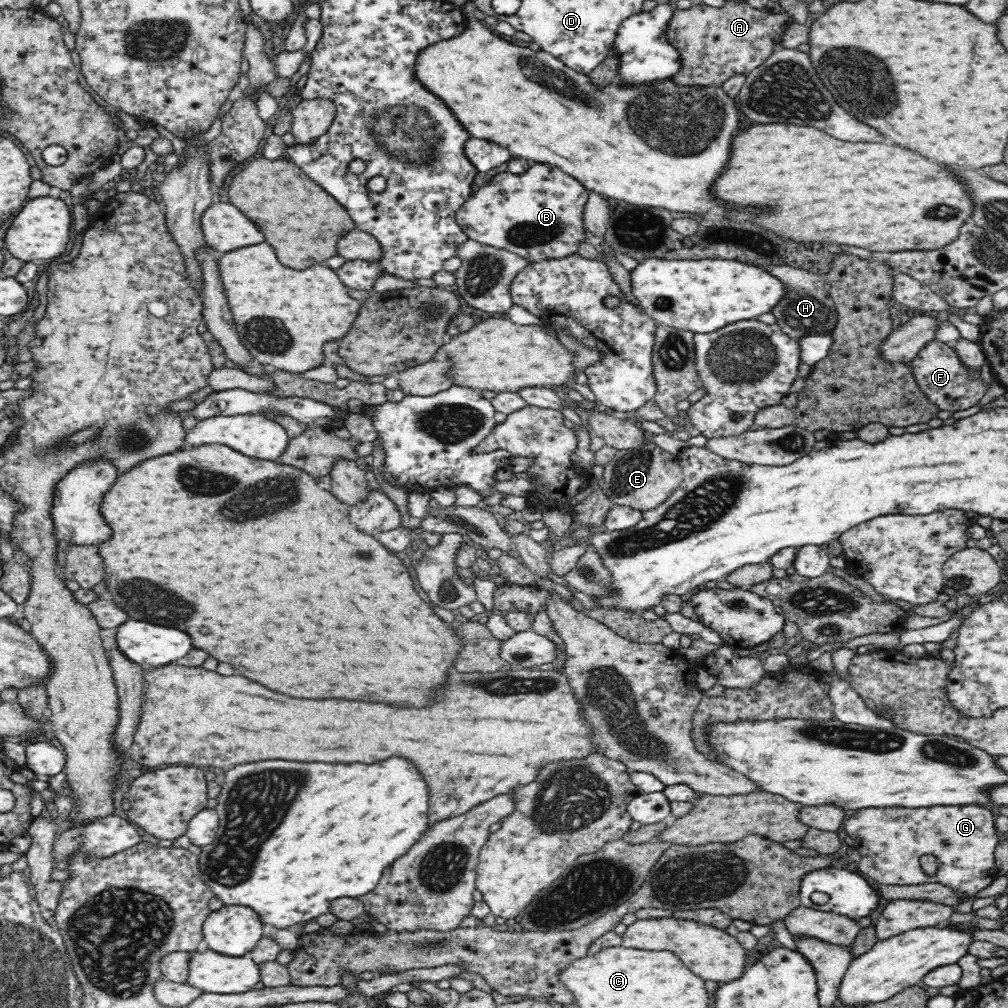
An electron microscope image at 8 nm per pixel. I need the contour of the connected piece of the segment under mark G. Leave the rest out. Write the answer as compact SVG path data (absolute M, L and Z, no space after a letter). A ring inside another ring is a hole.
M982 805L932 806L929 808L907 808L906 806L888 806L888 808L864 808L849 813L844 821L844 834L855 840L853 848L862 858L859 862L860 877L875 884L900 884L916 886L918 884L939 883L958 893L959 902L965 902L990 886L997 879L998 871L994 862L994 847L1000 839L995 826L995 818ZM926 858L933 858L936 871L932 876L924 871Z

